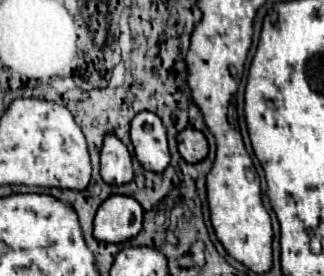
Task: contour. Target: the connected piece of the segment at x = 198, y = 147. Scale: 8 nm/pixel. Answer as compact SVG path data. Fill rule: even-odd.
M187 128L187 130L179 132L177 142L179 142L179 152L181 152L181 156L183 156L189 164L201 162L201 160L207 156L207 152L209 152L207 138L205 138L199 130L195 130L195 128Z

